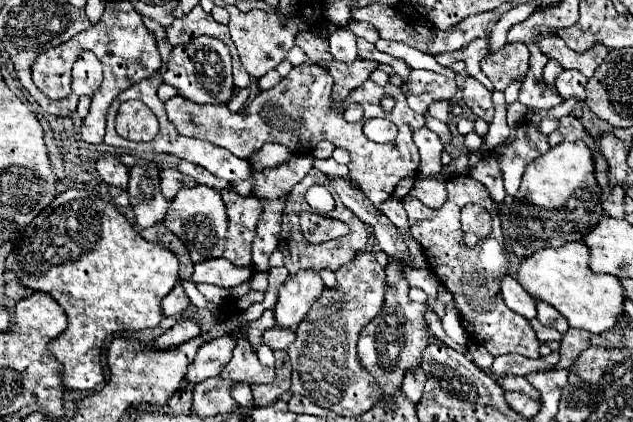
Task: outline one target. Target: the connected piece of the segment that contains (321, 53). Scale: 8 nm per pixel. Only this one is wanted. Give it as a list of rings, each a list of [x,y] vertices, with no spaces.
[[[299,31],[295,41],[307,53],[309,61],[315,61],[315,63],[331,63],[333,61],[333,55],[327,51],[325,37],[315,35],[313,31]]]

